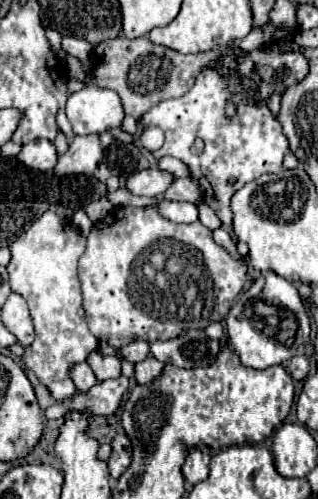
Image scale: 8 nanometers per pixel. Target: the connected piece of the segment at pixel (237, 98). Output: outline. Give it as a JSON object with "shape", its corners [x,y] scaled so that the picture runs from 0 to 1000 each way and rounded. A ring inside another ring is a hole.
{"shape":[[[632,142],[613,170],[588,182],[588,190],[575,190],[569,198],[538,198],[538,202],[506,202],[500,210],[487,210],[475,222],[462,222],[450,230],[450,251],[456,255],[500,255],[519,267],[519,287],[500,303],[487,303],[487,319],[506,319],[519,311],[557,315],[575,327],[594,331],[601,339],[601,355],[626,367],[626,375],[645,387],[645,403],[651,411],[670,415],[670,423],[682,427],[682,435],[695,439],[701,455],[720,459],[726,467],[726,395],[739,391],[739,383],[752,383],[770,367],[808,359],[827,347],[877,347],[890,343],[890,311],[909,303],[909,283],[896,279],[890,263],[884,263],[884,246],[871,234],[852,230],[846,214],[808,214],[802,206],[783,206],[783,194],[770,186],[752,182],[752,158],[695,158],[695,150],[682,142]],[[714,198],[733,198],[745,206],[745,230],[733,238],[708,234],[708,206]]]}

